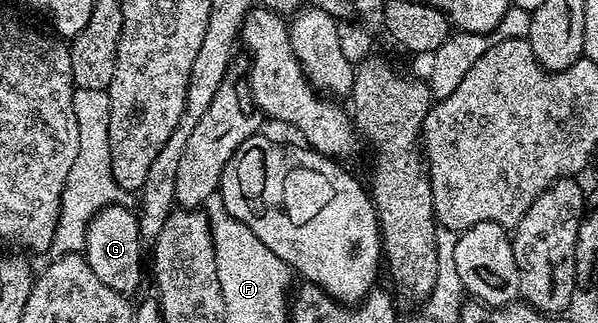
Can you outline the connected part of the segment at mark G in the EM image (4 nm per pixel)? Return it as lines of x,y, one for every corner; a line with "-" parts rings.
124,203
110,204
95,213
86,230
83,255
95,270
99,282
111,286
111,290
133,294
141,284
141,247
143,241
134,209
124,208

